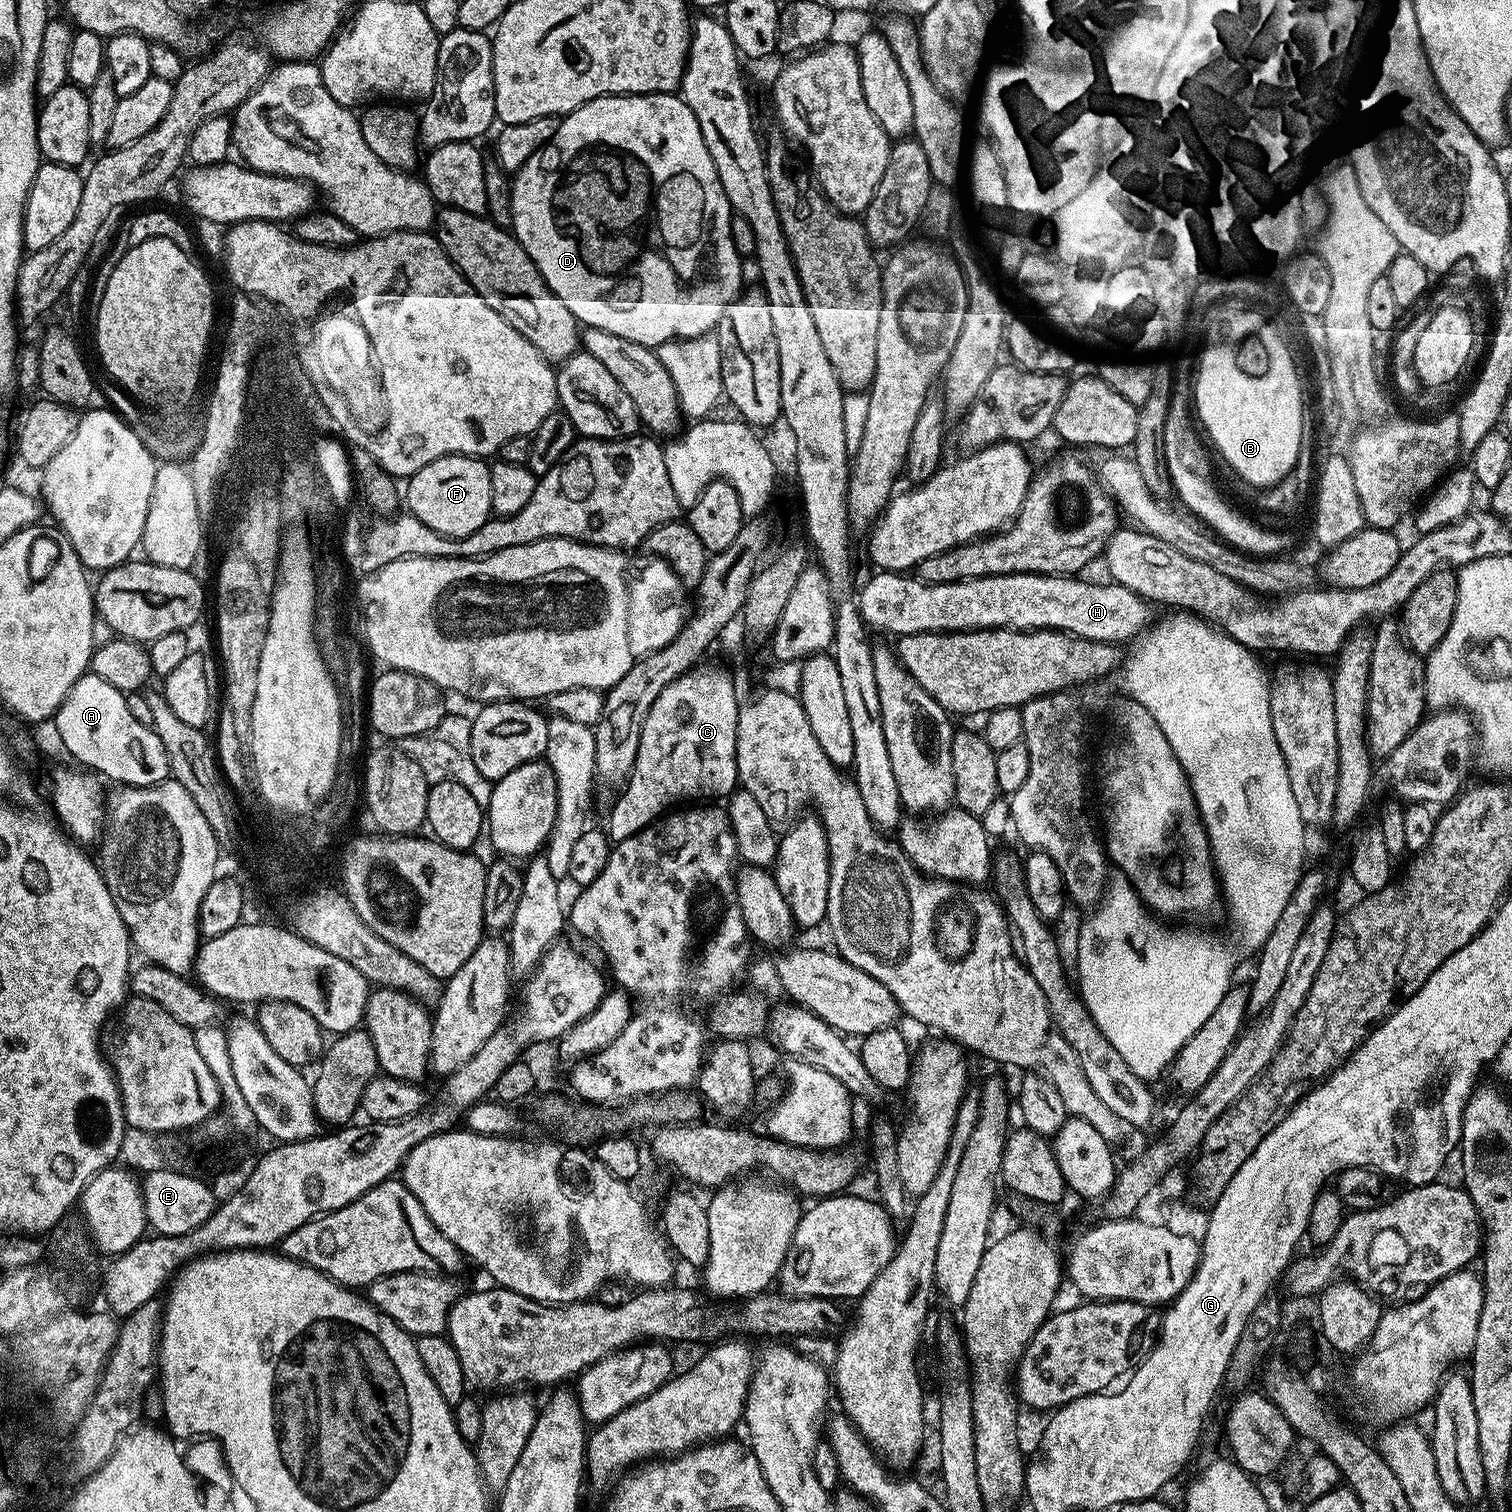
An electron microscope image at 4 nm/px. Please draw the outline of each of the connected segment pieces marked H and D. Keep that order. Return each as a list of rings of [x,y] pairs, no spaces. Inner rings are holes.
[[[877,571],[872,575],[876,576],[870,577],[860,592],[860,616],[865,620],[861,621],[873,633],[889,632],[892,638],[919,632],[975,632],[978,628],[1015,628],[1017,632],[1052,628],[1083,640],[1093,640],[1095,644],[1120,646],[1123,640],[1135,641],[1153,623],[1153,605],[1126,586],[1115,582],[1087,584],[1075,575],[1010,573],[1005,576],[974,576],[945,584],[924,584],[918,578],[898,572]]]
[[[655,92],[654,94],[646,94],[645,96],[604,96],[594,98],[593,101],[586,101],[578,109],[564,116],[563,119],[556,124],[556,132],[551,140],[538,152],[525,162],[519,171],[515,173],[514,179],[510,184],[511,191],[511,206],[512,206],[512,226],[511,231],[514,233],[514,239],[521,244],[526,250],[526,254],[531,260],[536,263],[536,271],[539,272],[548,289],[556,295],[566,306],[566,310],[574,317],[581,325],[589,328],[597,328],[598,330],[606,330],[610,334],[614,334],[618,338],[624,338],[635,344],[643,344],[645,346],[659,346],[667,343],[668,340],[677,338],[682,340],[695,340],[698,336],[709,335],[719,325],[724,312],[732,301],[737,296],[741,295],[742,287],[740,288],[740,263],[742,257],[736,251],[736,247],[732,242],[732,221],[734,213],[730,202],[726,198],[726,194],[722,190],[722,182],[718,178],[718,170],[714,170],[714,162],[710,158],[710,150],[706,150],[706,142],[702,138],[702,130],[698,130],[698,120],[694,118],[694,114],[690,110],[690,106],[686,106],[686,102],[676,94],[671,92]]]

